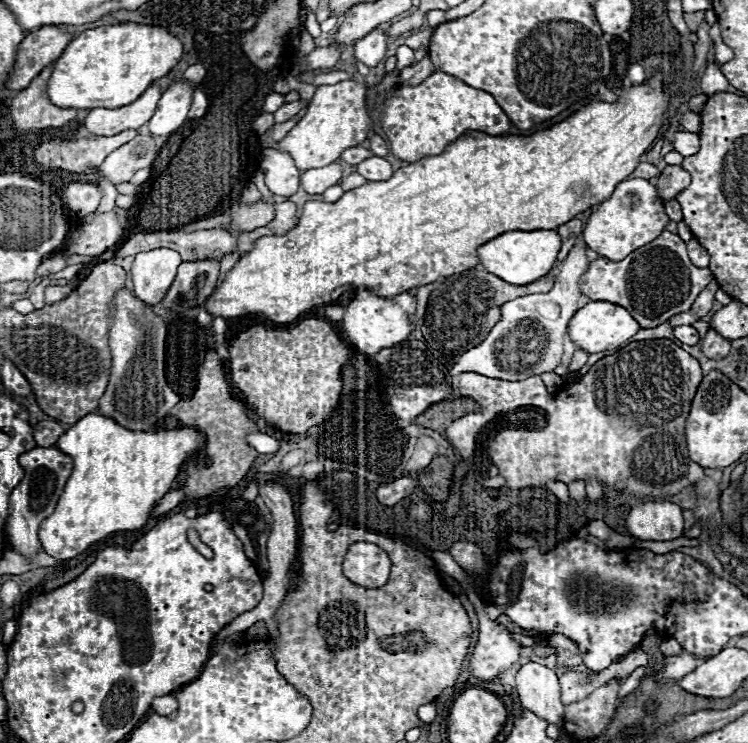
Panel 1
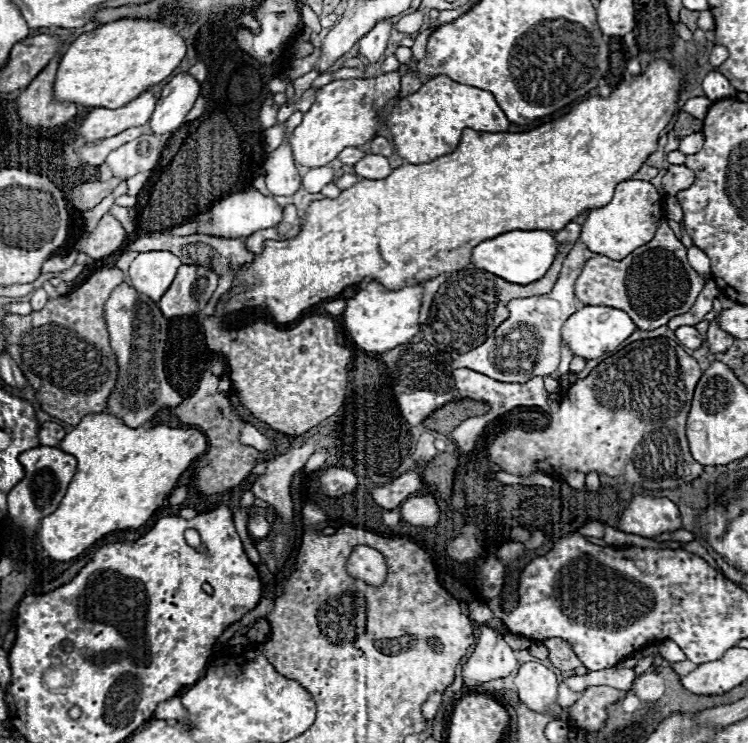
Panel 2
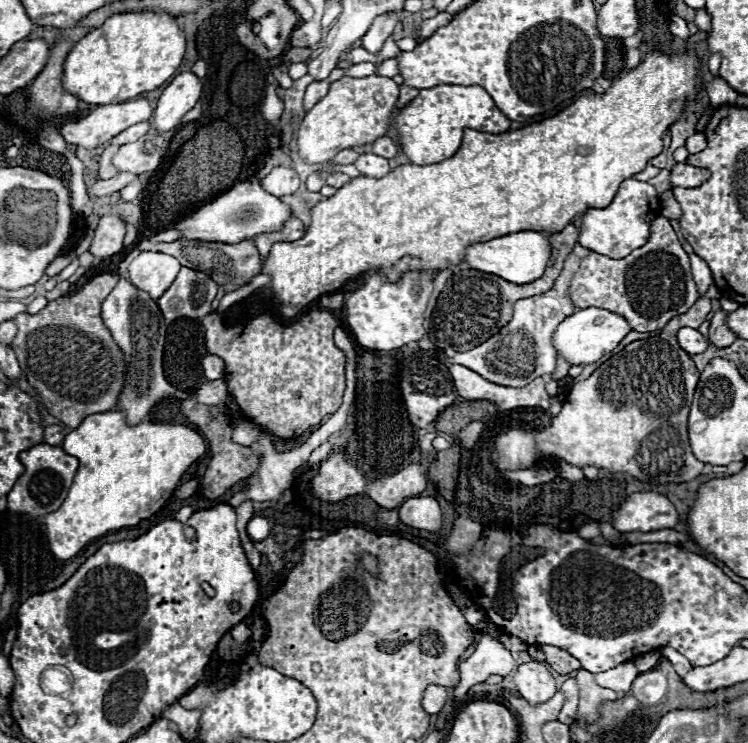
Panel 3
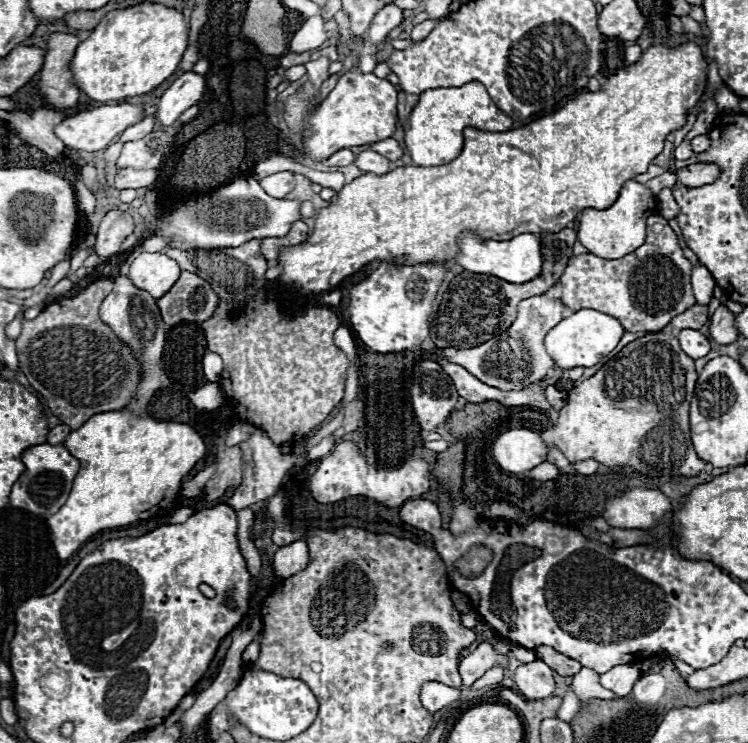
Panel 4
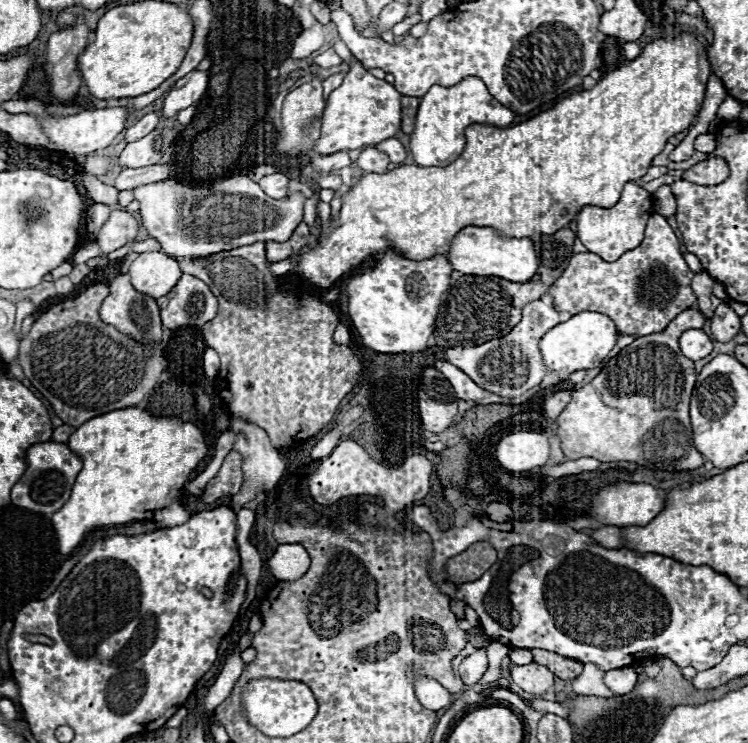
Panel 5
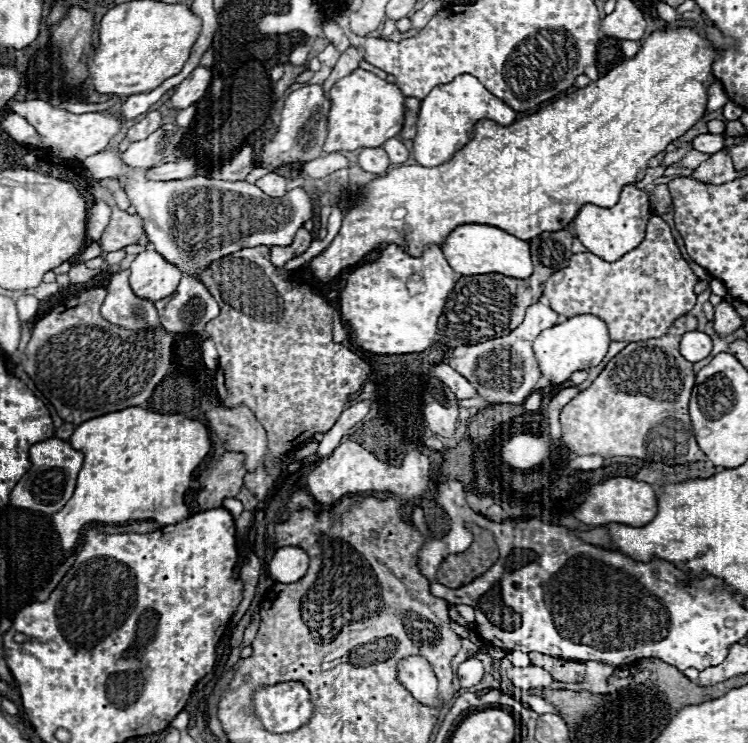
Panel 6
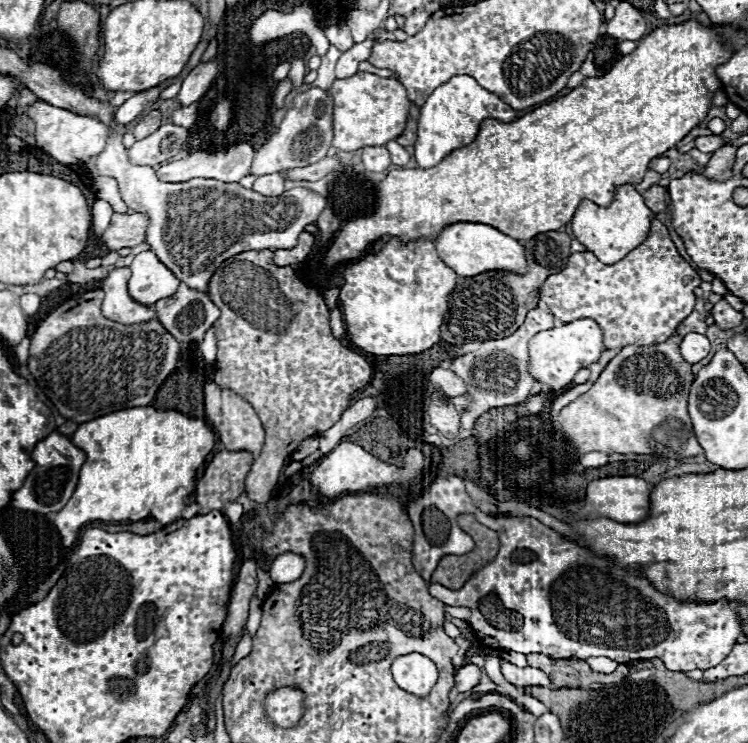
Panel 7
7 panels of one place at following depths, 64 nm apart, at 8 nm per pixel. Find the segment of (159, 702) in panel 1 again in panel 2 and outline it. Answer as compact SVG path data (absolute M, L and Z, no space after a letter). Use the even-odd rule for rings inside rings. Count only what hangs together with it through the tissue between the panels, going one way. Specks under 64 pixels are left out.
M174 696L174 698L164 700L162 704L158 704L154 716L160 718L160 720L170 720L170 718L174 718L174 720L184 720L184 718L186 718L186 710L182 708L178 696Z

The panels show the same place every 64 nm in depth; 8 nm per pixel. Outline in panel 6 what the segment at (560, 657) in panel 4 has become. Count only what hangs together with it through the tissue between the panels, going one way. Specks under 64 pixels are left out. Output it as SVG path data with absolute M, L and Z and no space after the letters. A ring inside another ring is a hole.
M530 652L530 660L534 666L540 666L552 674L558 682L582 682L584 680L584 664L574 660L564 660L556 656L546 656L540 652Z

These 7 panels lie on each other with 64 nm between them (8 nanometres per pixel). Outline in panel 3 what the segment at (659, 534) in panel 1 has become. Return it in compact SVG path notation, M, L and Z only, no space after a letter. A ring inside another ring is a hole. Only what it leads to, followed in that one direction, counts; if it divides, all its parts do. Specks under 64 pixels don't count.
M634 492L612 514L618 532L654 532L676 528L678 512L674 504L658 492Z

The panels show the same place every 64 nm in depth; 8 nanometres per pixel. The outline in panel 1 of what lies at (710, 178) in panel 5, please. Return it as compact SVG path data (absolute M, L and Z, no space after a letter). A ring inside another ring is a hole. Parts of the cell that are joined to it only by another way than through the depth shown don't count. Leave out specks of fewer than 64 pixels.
M666 166L658 178L656 190L658 196L666 202L674 200L684 188L688 188L688 184L690 184L690 174L682 166Z

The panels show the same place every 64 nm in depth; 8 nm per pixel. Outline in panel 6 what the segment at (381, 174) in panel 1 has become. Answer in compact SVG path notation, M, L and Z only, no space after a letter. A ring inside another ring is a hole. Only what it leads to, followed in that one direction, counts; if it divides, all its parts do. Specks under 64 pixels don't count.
M364 148L360 154L360 166L372 174L384 174L390 166L390 160L382 148Z

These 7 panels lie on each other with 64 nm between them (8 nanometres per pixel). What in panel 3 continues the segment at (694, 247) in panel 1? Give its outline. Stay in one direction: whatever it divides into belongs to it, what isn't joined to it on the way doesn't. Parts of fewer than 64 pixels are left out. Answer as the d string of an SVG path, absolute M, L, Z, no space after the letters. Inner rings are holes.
M690 254L690 264L694 282L696 282L698 293L702 297L709 286L714 284L712 273L708 268L708 264L698 254Z

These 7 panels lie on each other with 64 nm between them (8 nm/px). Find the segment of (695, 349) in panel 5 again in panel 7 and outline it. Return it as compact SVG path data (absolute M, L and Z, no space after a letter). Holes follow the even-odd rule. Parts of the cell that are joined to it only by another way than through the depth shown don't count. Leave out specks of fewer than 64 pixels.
M690 332L690 334L686 334L682 338L680 352L682 352L682 356L684 356L686 362L696 364L696 362L700 362L702 358L708 356L708 352L710 352L710 340L704 334Z

